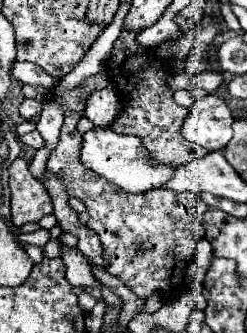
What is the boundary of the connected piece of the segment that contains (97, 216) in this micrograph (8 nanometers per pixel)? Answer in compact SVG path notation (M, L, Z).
M70 113L64 119L56 149L48 155L46 169L60 175L70 197L78 197L90 215L88 227L98 233L104 247L104 257L110 261L108 271L130 287L138 297L146 299L152 293L168 295L186 289L186 273L194 259L198 219L194 213L196 197L192 193L172 193L168 189L154 189L146 193L118 191L106 179L88 171L80 159L82 135L76 131L76 123L82 115Z

